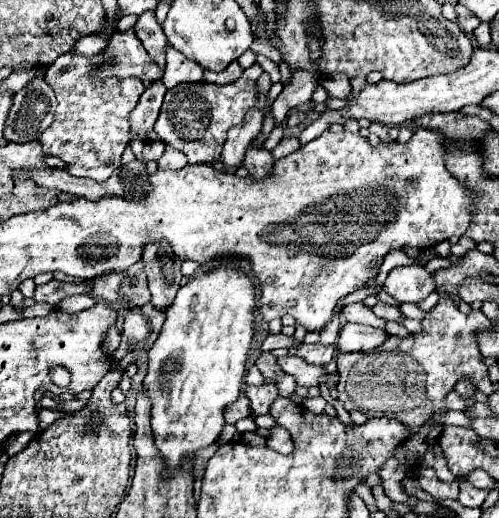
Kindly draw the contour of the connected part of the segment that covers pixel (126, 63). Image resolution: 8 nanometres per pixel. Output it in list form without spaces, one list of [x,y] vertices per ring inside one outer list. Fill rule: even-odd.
[[[117,30],[109,42],[109,46],[103,50],[107,54],[113,54],[115,64],[107,64],[95,70],[95,76],[117,76],[117,78],[127,78],[127,76],[137,76],[147,82],[155,82],[161,78],[163,70],[157,68],[157,64],[145,54],[145,48],[141,46],[141,40],[137,38],[135,30]]]

